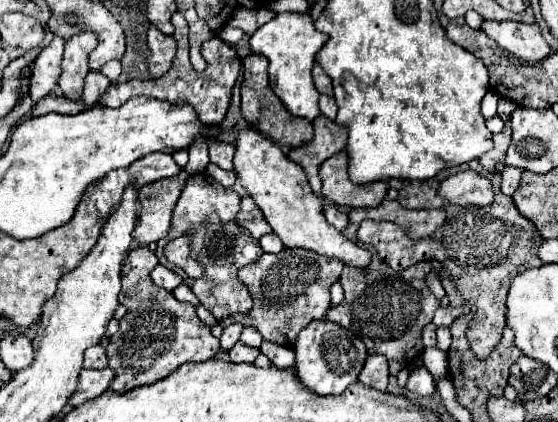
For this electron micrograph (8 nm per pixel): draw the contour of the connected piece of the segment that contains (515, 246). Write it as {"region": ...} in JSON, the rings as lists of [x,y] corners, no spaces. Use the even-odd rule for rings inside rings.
{"region":[[[484,174],[494,186],[494,202],[486,208],[476,206],[456,206],[450,204],[446,198],[438,194],[438,178],[430,178],[424,182],[404,182],[400,190],[398,202],[406,208],[444,208],[446,210],[446,224],[436,230],[432,236],[422,240],[412,240],[408,234],[396,224],[370,224],[364,220],[358,230],[358,238],[364,244],[376,246],[380,260],[392,266],[394,270],[404,270],[420,260],[436,258],[444,268],[448,268],[456,280],[460,296],[466,304],[474,306],[474,318],[468,324],[466,338],[470,342],[470,350],[476,358],[484,360],[494,350],[496,342],[500,342],[500,334],[504,330],[504,302],[508,296],[510,280],[528,270],[538,268],[542,262],[536,256],[538,246],[542,244],[542,236],[536,232],[536,226],[528,222],[518,208],[514,206],[510,196],[500,192],[500,174]]]}

